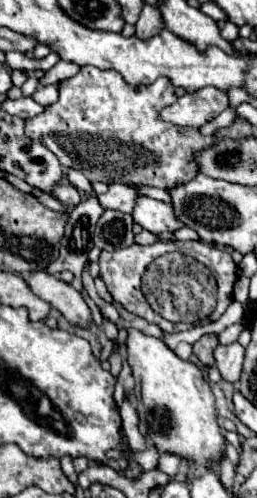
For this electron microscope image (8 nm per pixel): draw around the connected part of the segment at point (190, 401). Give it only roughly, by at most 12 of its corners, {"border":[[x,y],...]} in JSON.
{"border":[[128,329],[144,435],[212,469],[226,455],[202,371]]}

